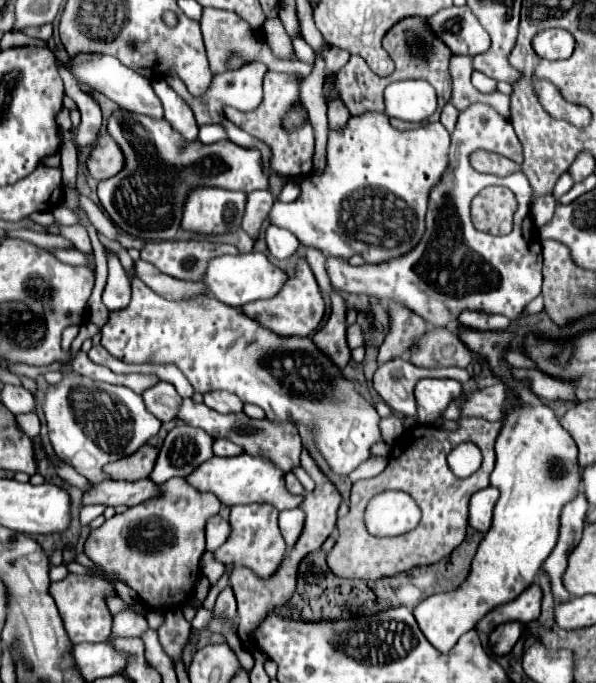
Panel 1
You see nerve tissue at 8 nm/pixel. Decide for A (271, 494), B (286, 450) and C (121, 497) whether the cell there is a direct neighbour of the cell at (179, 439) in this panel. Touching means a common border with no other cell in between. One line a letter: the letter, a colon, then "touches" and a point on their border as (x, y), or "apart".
A: touches (199, 466)
B: touches (198, 428)
C: touches (154, 481)

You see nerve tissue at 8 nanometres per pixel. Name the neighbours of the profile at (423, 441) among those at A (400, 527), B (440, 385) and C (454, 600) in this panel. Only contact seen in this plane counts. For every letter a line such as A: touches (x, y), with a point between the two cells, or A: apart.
A: touches (397, 534)
B: touches (426, 423)
C: touches (495, 452)

